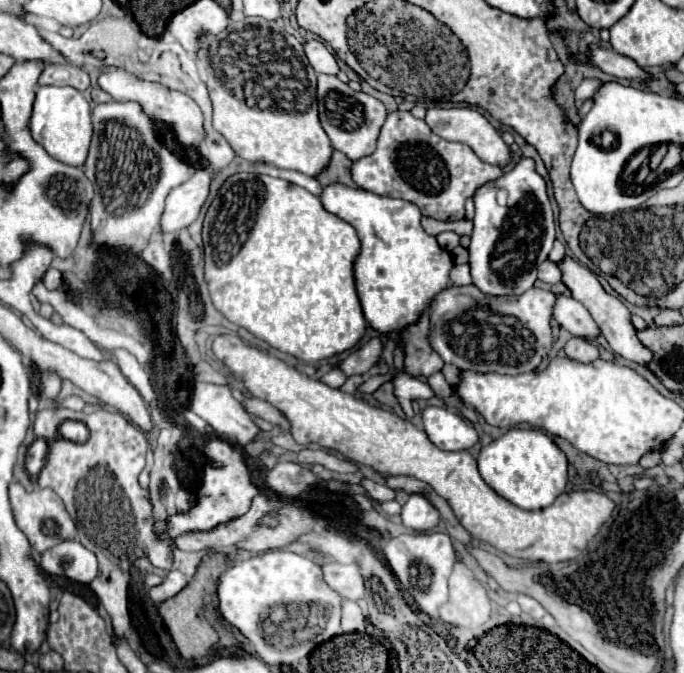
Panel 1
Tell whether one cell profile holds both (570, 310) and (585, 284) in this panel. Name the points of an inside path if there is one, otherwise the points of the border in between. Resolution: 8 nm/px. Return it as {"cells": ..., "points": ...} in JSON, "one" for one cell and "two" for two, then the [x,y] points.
{"cells":"two","points":[[571,296],[579,301],[579,303],[582,303],[585,309],[591,313],[591,317],[597,323],[602,335]]}

